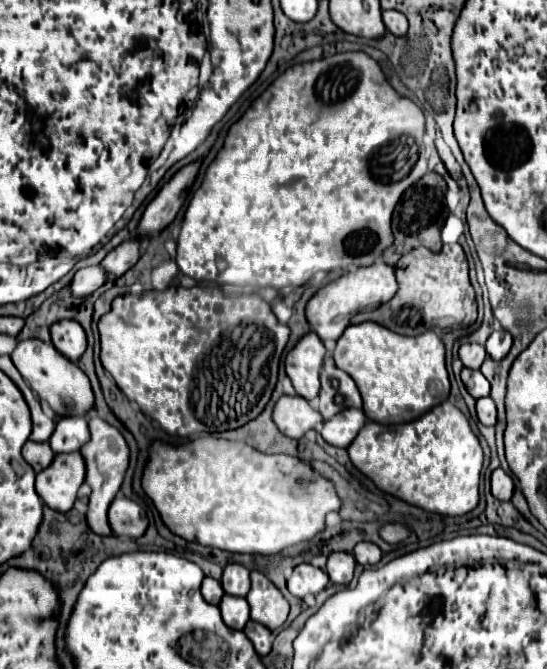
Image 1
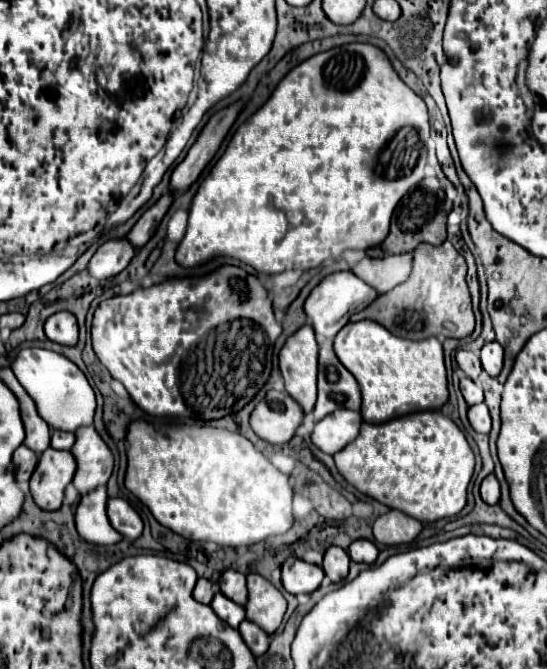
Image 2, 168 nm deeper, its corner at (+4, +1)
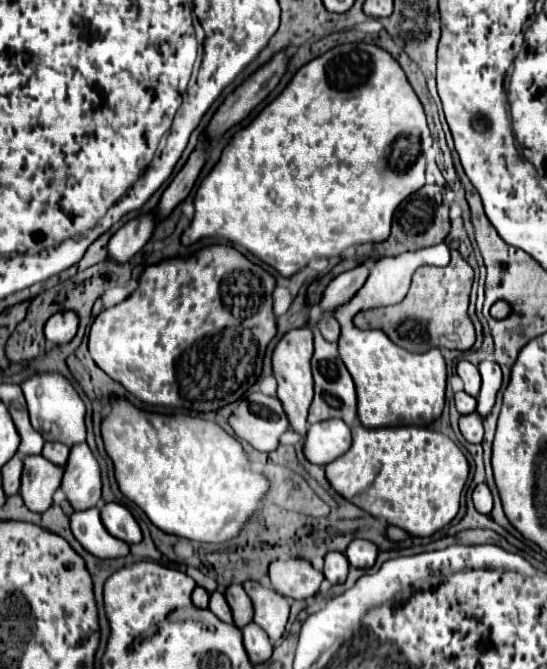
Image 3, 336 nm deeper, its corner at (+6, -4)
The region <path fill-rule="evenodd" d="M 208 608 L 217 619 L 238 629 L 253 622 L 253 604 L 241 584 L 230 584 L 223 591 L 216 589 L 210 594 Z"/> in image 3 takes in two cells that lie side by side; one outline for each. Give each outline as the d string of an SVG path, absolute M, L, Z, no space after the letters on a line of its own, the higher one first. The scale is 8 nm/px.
M230 584L223 590L223 594L230 605L234 625L238 629L242 629L246 624L251 624L253 622L253 604L244 587L241 584Z
M216 589L216 591L210 594L210 601L208 605L209 610L217 617L222 620L225 624L234 625L233 614L231 612L230 605L223 594L223 591Z

